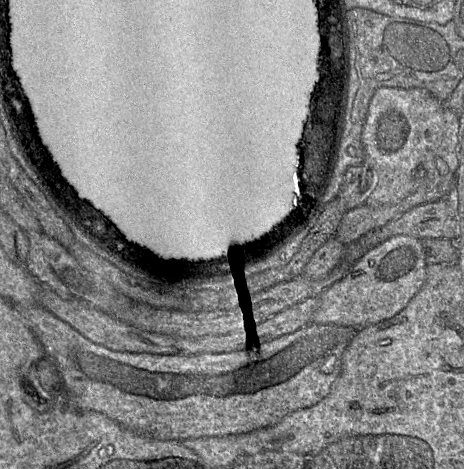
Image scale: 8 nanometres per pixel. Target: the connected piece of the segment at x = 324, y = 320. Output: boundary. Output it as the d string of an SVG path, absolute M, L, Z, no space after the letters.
M408 235L388 238L364 254L339 281L324 290L311 323L361 329L390 319L403 310L426 279L422 239Z

